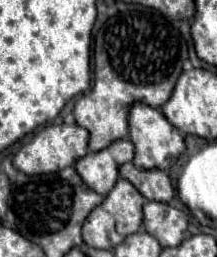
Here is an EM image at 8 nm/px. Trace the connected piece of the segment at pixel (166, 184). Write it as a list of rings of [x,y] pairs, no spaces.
[[[132,162],[122,164],[120,176],[130,180],[146,200],[170,202],[174,196],[170,178],[164,170],[140,170]]]

